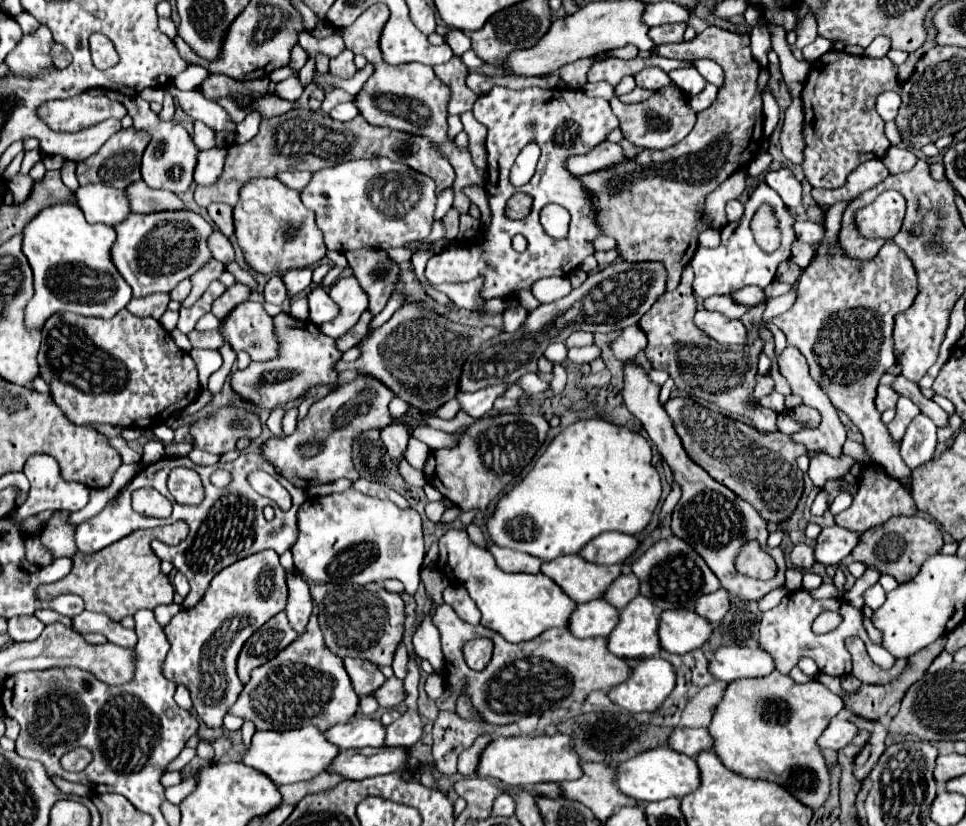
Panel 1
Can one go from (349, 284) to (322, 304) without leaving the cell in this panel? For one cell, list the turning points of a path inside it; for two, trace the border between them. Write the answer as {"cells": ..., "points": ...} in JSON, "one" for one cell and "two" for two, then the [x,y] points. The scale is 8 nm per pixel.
{"cells":"two","points":[[319,327],[321,324],[330,322],[340,315],[340,307],[338,307],[336,302],[333,302],[329,291]]}

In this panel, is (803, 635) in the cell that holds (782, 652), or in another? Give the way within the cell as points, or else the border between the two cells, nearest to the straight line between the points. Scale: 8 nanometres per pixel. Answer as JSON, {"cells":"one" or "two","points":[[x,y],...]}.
{"cells":"one","points":[[788,637]]}

